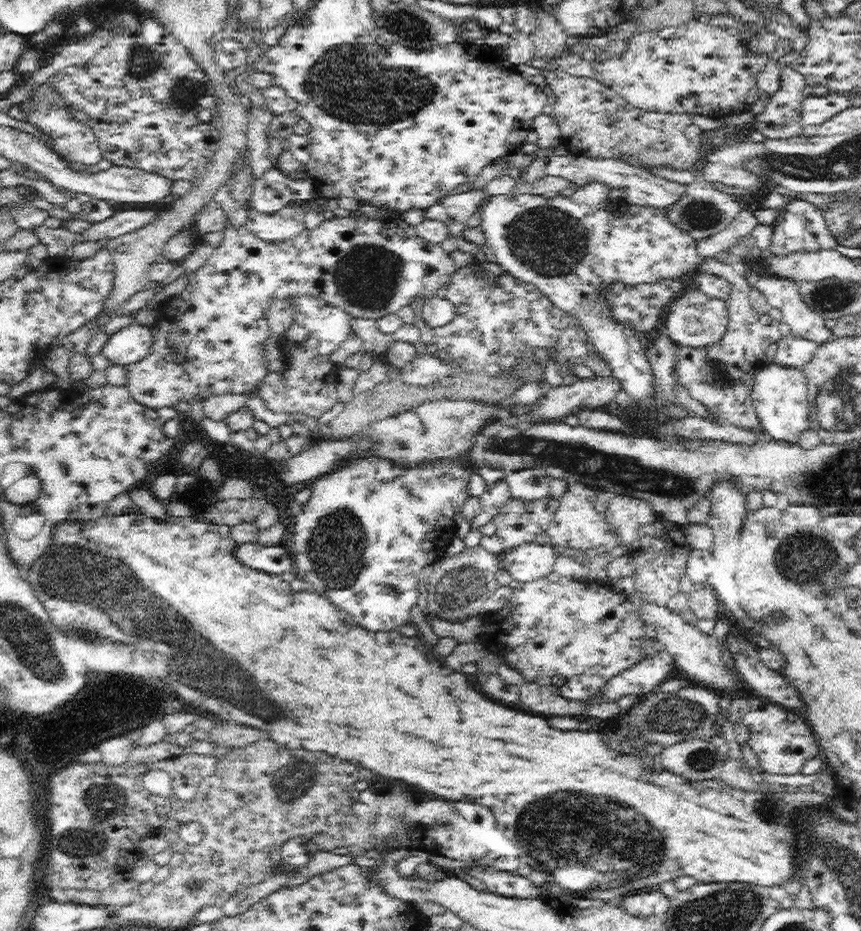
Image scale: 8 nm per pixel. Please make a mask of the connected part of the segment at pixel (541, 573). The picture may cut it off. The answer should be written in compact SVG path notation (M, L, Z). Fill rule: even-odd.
M531 542L512 548L500 555L500 569L508 571L513 578L514 584L522 584L524 582L535 581L536 579L548 576L552 572L557 557L558 554L555 553L550 544L540 546L540 544L537 544L536 542Z

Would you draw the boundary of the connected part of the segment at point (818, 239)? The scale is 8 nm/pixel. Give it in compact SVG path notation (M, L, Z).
M804 196L792 201L787 199L784 221L773 226L772 244L768 249L787 253L798 249L839 248L838 236L830 231L818 205L819 200Z

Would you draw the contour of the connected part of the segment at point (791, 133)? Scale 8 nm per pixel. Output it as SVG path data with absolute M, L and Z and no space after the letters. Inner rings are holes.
M782 64L779 66L781 72L781 86L775 93L769 94L769 101L762 114L752 117L751 127L760 130L768 140L790 139L804 136L808 131L801 124L801 106L805 97L802 90L807 86L807 81L802 74L798 73L791 65Z

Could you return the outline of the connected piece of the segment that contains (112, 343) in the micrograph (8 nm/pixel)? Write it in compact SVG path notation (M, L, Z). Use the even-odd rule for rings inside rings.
M133 323L109 336L101 354L112 365L126 367L144 360L151 352L154 328Z

